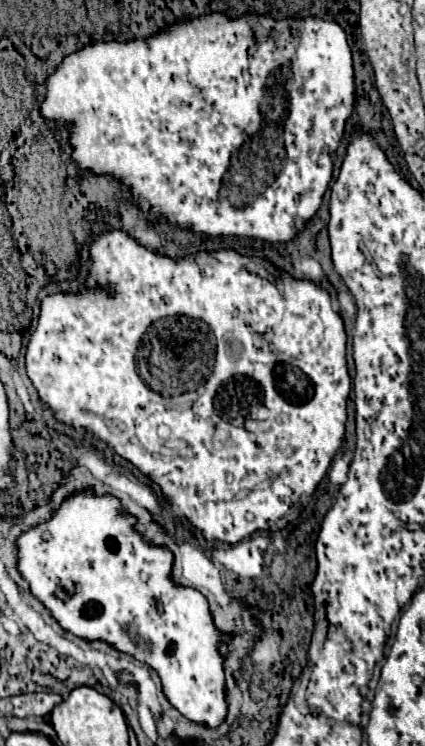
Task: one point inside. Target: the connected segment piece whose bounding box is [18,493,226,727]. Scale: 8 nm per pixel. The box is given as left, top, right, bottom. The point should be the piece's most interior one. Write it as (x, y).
(99, 579)

